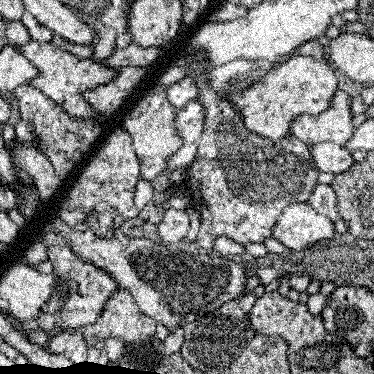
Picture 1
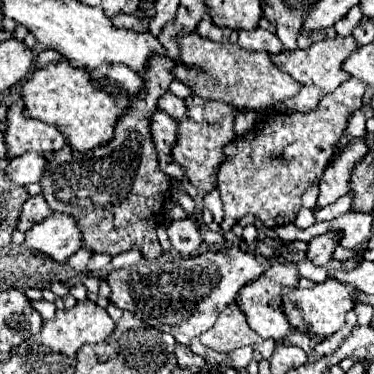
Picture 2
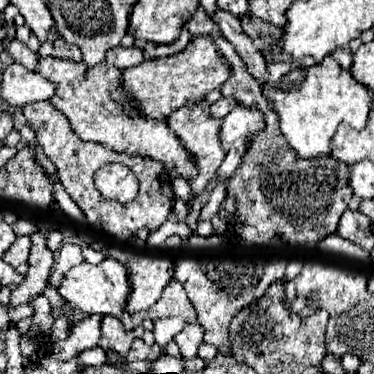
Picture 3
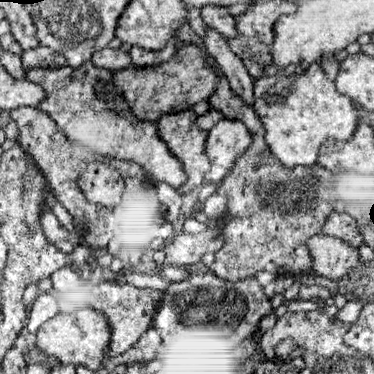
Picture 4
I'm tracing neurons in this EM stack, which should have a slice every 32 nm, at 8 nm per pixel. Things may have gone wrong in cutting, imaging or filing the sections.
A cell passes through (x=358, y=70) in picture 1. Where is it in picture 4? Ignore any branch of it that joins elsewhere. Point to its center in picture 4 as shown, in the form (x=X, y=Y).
(x=371, y=84)

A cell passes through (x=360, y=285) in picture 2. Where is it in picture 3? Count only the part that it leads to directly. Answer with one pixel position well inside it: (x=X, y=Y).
(x=18, y=254)

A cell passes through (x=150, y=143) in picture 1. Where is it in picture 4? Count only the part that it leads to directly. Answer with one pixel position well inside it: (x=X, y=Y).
(x=183, y=140)

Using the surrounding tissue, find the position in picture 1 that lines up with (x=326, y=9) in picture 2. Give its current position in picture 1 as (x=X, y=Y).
(x=58, y=17)

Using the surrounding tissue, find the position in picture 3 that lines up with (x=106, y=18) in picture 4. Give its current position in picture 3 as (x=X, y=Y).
(x=122, y=13)

